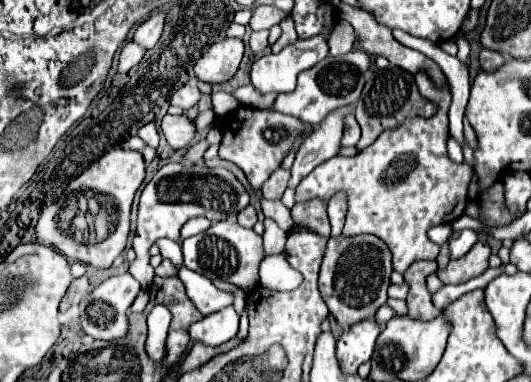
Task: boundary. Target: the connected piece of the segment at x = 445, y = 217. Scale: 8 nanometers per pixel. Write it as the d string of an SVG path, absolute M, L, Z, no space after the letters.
M426 72L416 74L416 84L424 98L430 98L434 104L438 104L436 116L406 118L400 126L382 132L378 140L372 146L364 148L358 156L336 156L330 162L324 162L314 168L296 186L298 202L312 200L316 196L328 200L338 190L344 190L348 194L348 214L342 234L374 234L382 238L392 250L394 270L401 274L416 260L428 260L438 256L440 246L428 240L426 230L436 224L452 222L464 214L468 202L468 186L472 180L472 168L468 164L452 162L446 152L446 142L450 138L450 86L438 88Z

